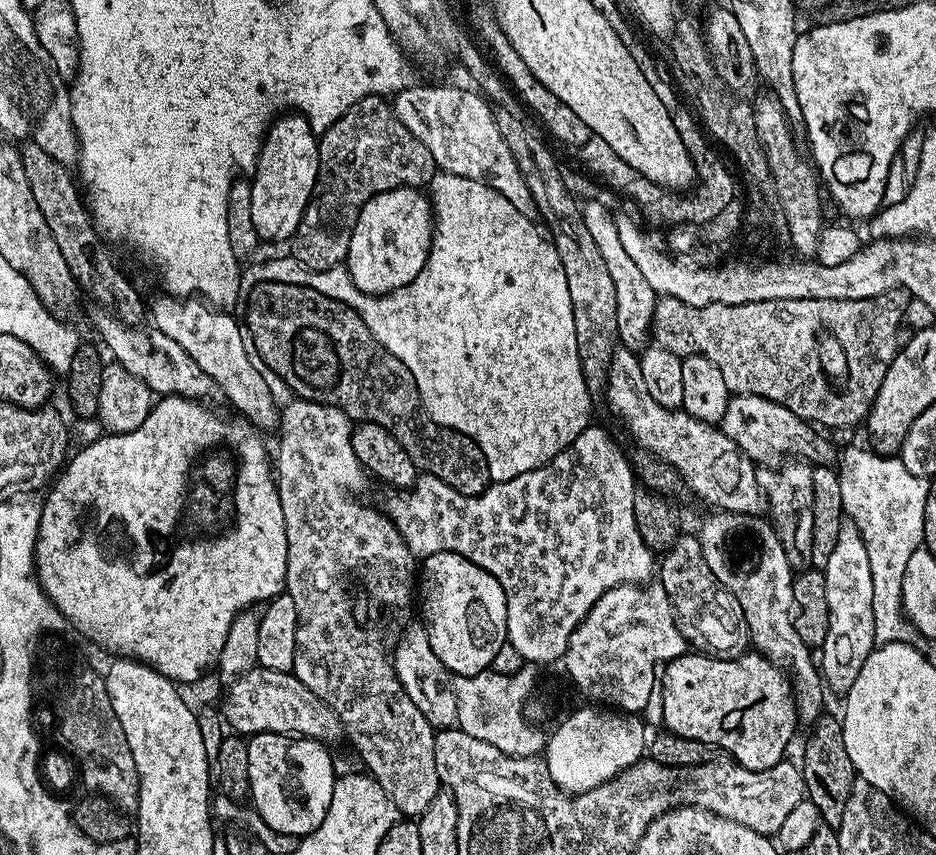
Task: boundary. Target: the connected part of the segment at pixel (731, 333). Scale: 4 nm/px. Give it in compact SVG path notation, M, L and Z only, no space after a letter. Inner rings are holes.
M905 288L864 300L768 299L738 306L686 306L676 298L662 296L655 306L653 337L678 357L694 351L709 358L721 371L731 395L766 398L814 426L844 428L863 423L872 411L889 364L899 352L899 330L910 300ZM822 328L828 328L824 330L842 344L846 353L846 390L831 390L825 373L818 370L816 335Z

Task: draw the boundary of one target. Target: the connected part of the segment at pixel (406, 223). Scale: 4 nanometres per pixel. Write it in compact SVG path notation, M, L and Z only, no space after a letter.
M392 188L388 192L377 192L358 209L352 224L346 267L354 286L358 286L358 290L368 296L384 296L387 292L396 292L402 286L414 282L414 278L418 278L424 269L428 251L432 249L433 227L432 202L421 189Z

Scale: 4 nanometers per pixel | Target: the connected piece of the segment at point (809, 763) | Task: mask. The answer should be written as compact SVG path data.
M821 715L820 719L811 725L812 737L804 744L804 764L802 763L800 769L807 799L818 806L823 825L838 830L842 824L846 801L850 798L850 790L858 777L854 770L854 762L850 762L850 754L846 754L844 725L837 717L835 720L828 715Z

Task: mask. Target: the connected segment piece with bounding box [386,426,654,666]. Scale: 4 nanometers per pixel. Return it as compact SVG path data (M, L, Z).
M590 426L578 434L578 438L569 448L562 450L557 454L549 464L543 464L538 470L530 470L526 474L518 474L509 480L489 483L483 492L477 496L467 496L452 488L446 482L442 482L436 476L427 474L417 475L416 483L407 490L397 491L394 496L388 500L386 515L394 522L394 526L402 534L406 546L411 550L413 557L423 558L433 556L439 552L456 552L460 556L465 556L470 562L482 566L502 586L506 593L506 630L508 631L508 643L518 650L520 657L529 665L541 666L540 664L552 664L563 661L566 654L566 646L570 642L570 634L590 614L594 602L606 594L606 590L616 588L619 584L639 584L651 581L654 576L654 553L648 544L642 538L638 530L638 522L634 522L634 498L638 487L637 477L634 475L633 465L630 460L624 457L622 449L616 445L616 440L604 428Z

